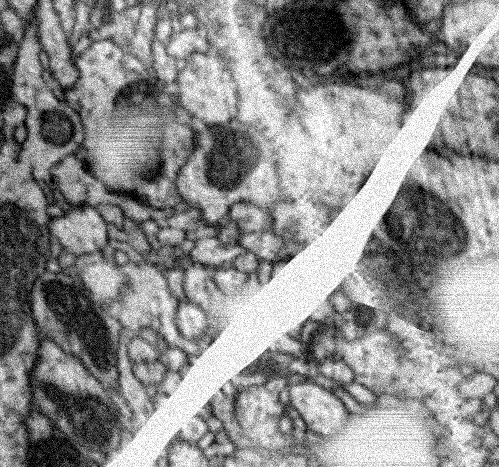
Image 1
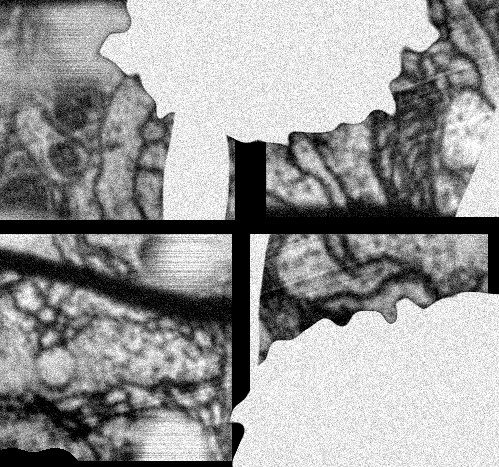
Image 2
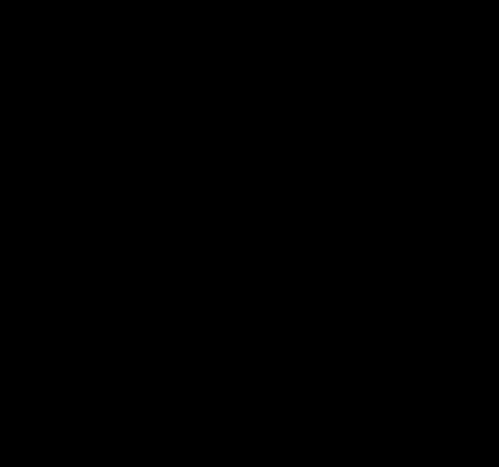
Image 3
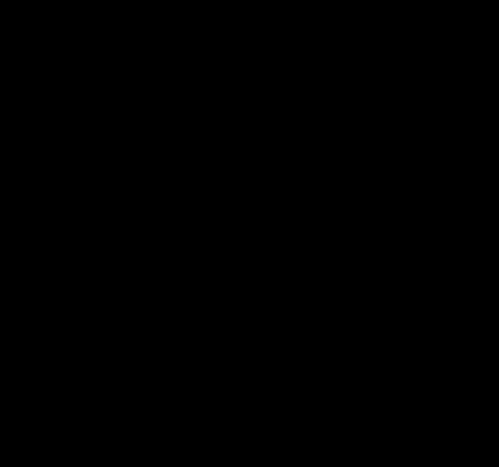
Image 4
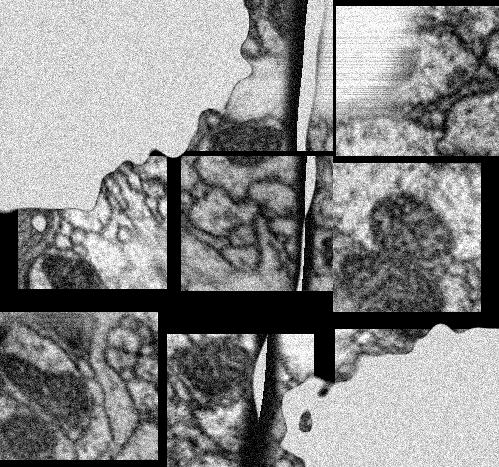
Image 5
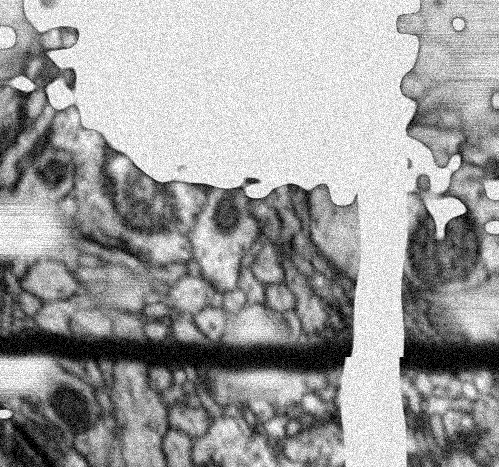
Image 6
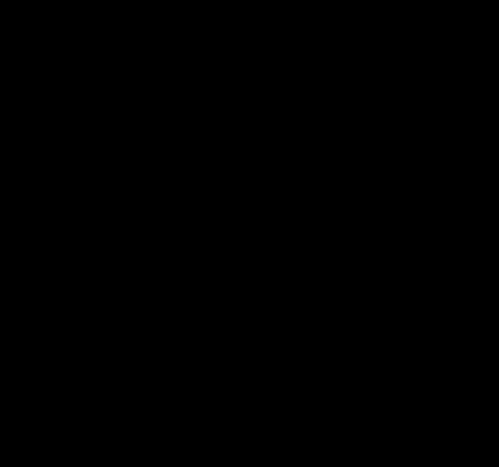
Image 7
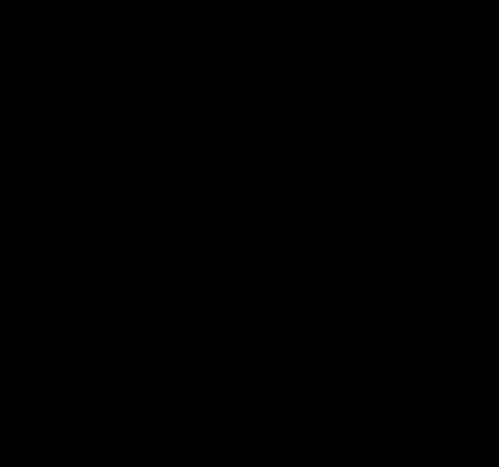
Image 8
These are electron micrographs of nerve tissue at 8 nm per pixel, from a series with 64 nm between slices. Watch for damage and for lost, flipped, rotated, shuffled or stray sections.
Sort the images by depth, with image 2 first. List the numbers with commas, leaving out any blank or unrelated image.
2, 6, 1, 5

